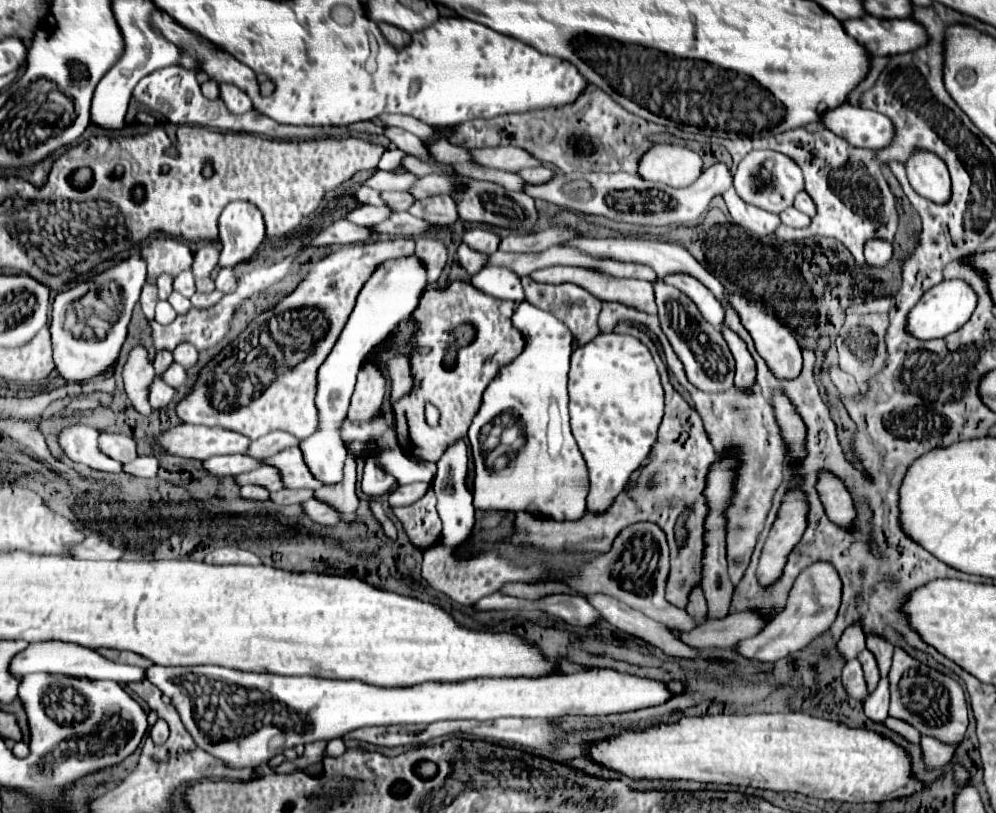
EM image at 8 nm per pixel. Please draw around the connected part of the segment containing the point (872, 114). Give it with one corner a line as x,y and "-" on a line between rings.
845,102
845,106
837,106
835,110
827,110
821,124
833,134
845,138
849,144
871,150
885,148
893,138
893,124
887,116
849,102

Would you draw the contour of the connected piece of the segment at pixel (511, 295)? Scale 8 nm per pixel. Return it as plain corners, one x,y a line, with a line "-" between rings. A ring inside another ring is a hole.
483,266
471,276
471,284
481,292
501,300
523,300
523,286
515,272
503,266

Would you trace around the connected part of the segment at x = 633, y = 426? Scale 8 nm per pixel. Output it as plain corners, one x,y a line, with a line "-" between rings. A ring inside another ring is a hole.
599,334
591,342
579,346
571,356
569,372
569,414
571,414
571,432
577,440
577,446
587,462
589,470
589,494
587,510
605,512
611,506
613,498
619,496
627,478
649,454
653,442
657,440
657,428
663,418
663,388
659,382
659,372
649,354
633,336
621,334

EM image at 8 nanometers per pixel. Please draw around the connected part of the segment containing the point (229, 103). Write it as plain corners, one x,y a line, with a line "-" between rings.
221,84
221,100
225,102
225,106
233,112
233,114
243,114
247,110
253,108
251,98
247,98
247,94
243,94
243,90
239,90
237,86
231,84

